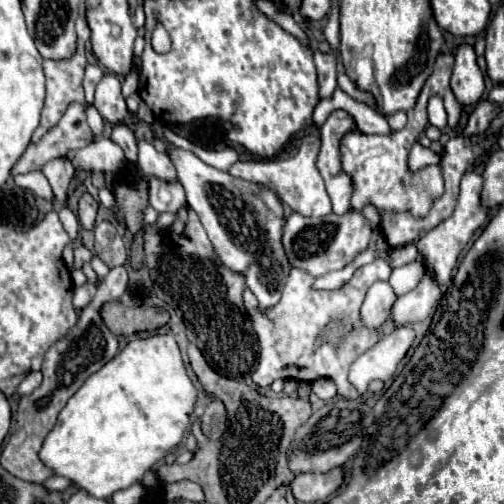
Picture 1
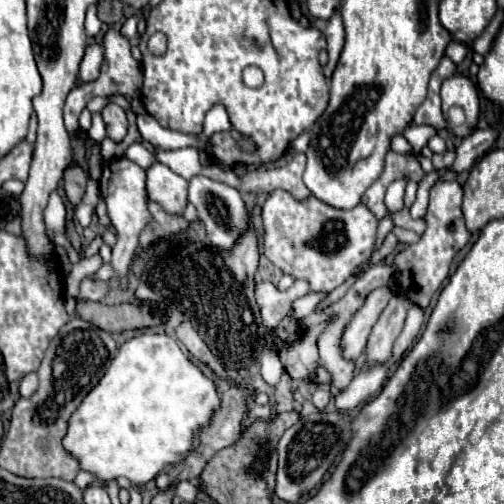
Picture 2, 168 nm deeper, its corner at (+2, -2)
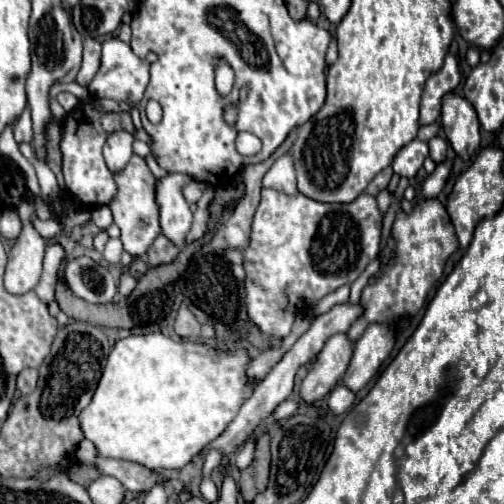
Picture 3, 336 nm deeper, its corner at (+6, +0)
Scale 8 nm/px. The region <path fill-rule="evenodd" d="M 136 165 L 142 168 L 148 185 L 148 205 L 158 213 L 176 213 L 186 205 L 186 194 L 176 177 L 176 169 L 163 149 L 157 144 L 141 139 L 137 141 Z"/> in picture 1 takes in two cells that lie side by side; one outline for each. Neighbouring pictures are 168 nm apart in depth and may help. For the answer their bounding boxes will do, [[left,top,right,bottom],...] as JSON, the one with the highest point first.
[[136,139,177,181],[147,176,186,213]]

